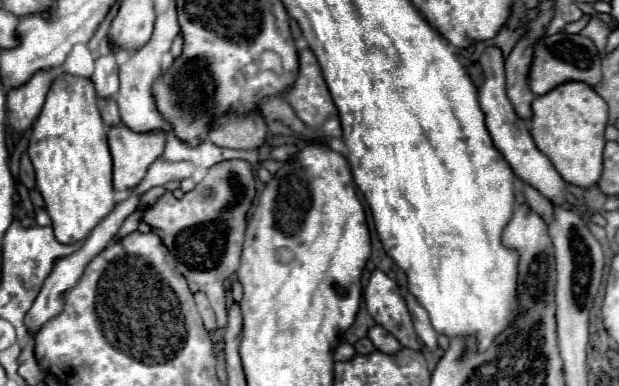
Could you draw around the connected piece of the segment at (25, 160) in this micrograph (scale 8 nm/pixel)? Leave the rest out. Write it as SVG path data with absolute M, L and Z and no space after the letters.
M23 153L23 155L21 155L19 179L21 179L21 183L23 183L27 189L35 187L35 171L33 171L33 165L31 165L31 161L29 161L29 155L27 155L27 153Z

